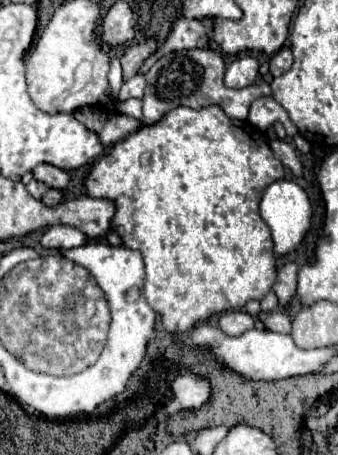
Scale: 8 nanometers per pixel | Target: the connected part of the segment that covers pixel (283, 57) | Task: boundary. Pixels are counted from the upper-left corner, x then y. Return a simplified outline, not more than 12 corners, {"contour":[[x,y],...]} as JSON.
{"contour":[[282,47],[270,59],[270,73],[274,77],[292,67],[292,53]]}

